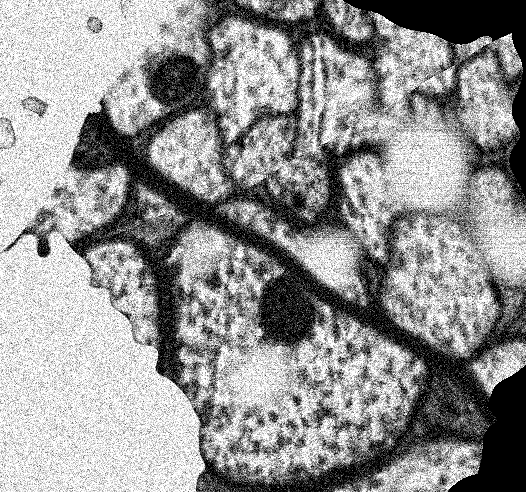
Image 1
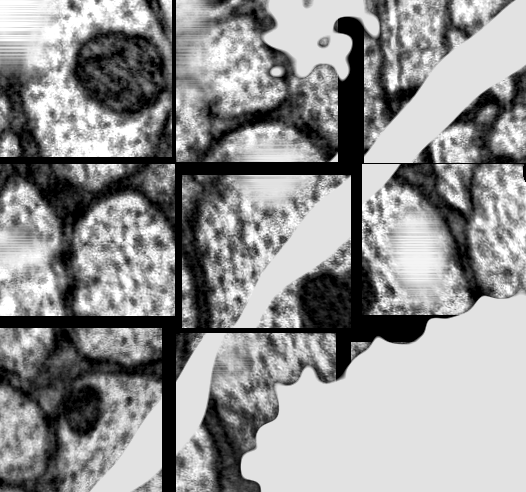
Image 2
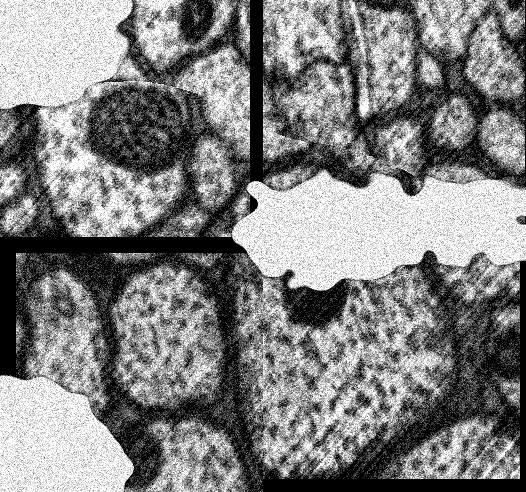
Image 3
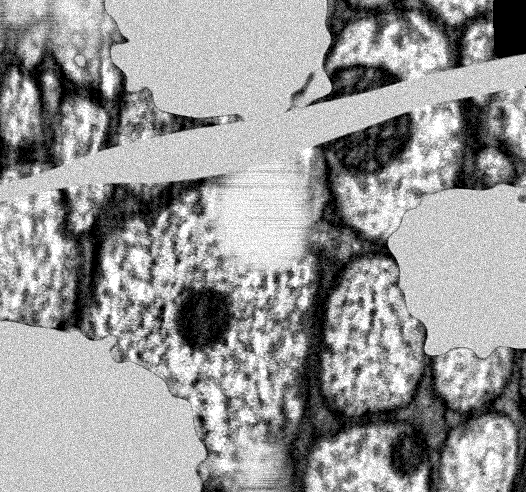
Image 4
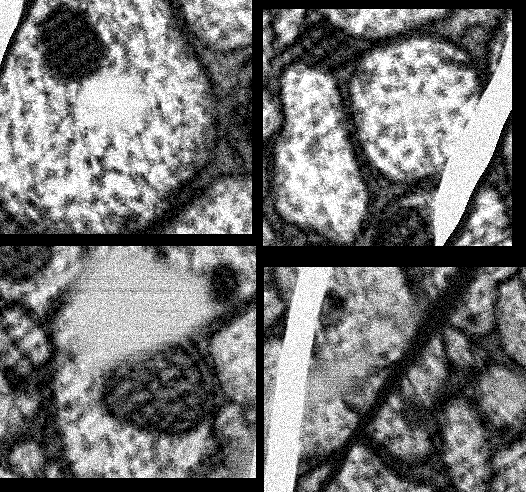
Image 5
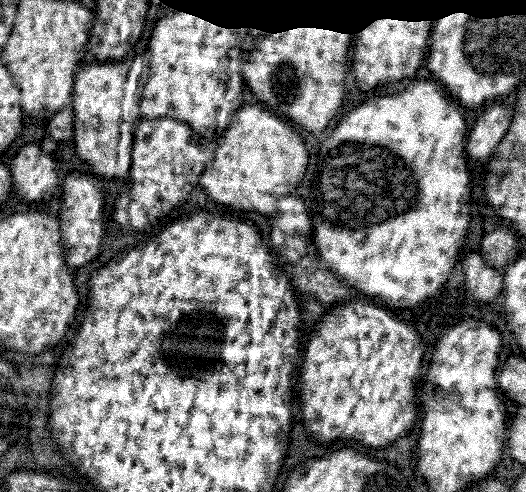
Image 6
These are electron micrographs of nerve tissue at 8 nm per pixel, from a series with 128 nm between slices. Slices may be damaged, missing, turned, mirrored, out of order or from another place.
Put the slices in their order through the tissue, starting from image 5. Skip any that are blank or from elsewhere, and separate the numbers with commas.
5, 6, 3, 2, 4, 1

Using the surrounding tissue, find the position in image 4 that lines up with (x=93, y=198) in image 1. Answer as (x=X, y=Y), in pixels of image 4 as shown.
(x=373, y=198)

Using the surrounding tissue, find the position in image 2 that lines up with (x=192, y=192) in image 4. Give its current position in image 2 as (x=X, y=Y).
(x=289, y=132)

